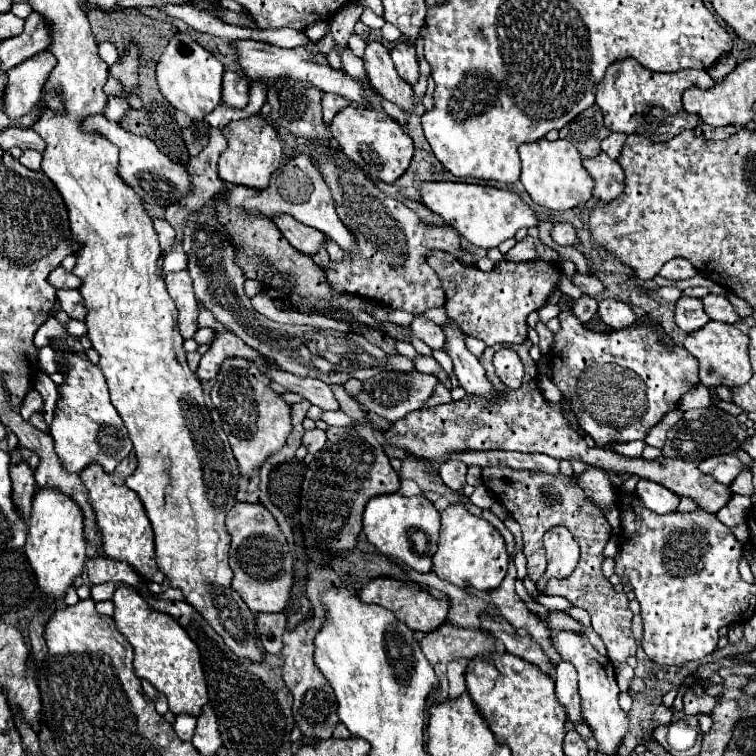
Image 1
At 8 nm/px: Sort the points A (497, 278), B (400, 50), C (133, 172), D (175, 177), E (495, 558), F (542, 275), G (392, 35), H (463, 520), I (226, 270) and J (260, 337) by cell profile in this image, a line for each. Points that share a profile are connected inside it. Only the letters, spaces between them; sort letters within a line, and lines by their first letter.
A F
B
C D
E H
G
I J

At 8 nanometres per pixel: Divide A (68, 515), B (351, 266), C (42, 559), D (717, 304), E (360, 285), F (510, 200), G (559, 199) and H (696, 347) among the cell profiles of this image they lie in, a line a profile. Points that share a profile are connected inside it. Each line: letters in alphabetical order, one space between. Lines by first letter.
A C
B E
D
F
G
H

